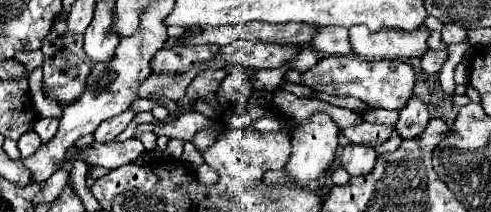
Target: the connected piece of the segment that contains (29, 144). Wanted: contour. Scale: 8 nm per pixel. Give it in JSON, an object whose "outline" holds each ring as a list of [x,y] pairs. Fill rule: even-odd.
{"outline":[[[29,129],[27,133],[23,133],[23,137],[17,141],[17,145],[19,145],[21,157],[29,157],[31,153],[35,153],[35,149],[39,149],[41,139],[39,139],[39,135],[35,133],[35,129]]]}

